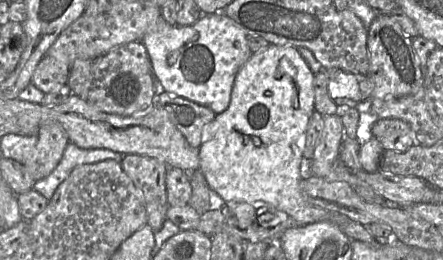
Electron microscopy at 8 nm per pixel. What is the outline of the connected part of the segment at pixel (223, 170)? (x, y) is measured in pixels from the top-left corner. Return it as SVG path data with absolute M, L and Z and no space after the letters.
M270 44L252 53L238 70L226 110L216 114L202 130L199 151L199 170L203 173L209 188L224 203L240 202L259 208L274 208L285 212L297 225L327 221L336 225L351 241L366 243L374 241L368 226L350 219L344 214L330 212L309 203L301 189L306 160L303 149L309 119L315 110L314 74L296 47Z

